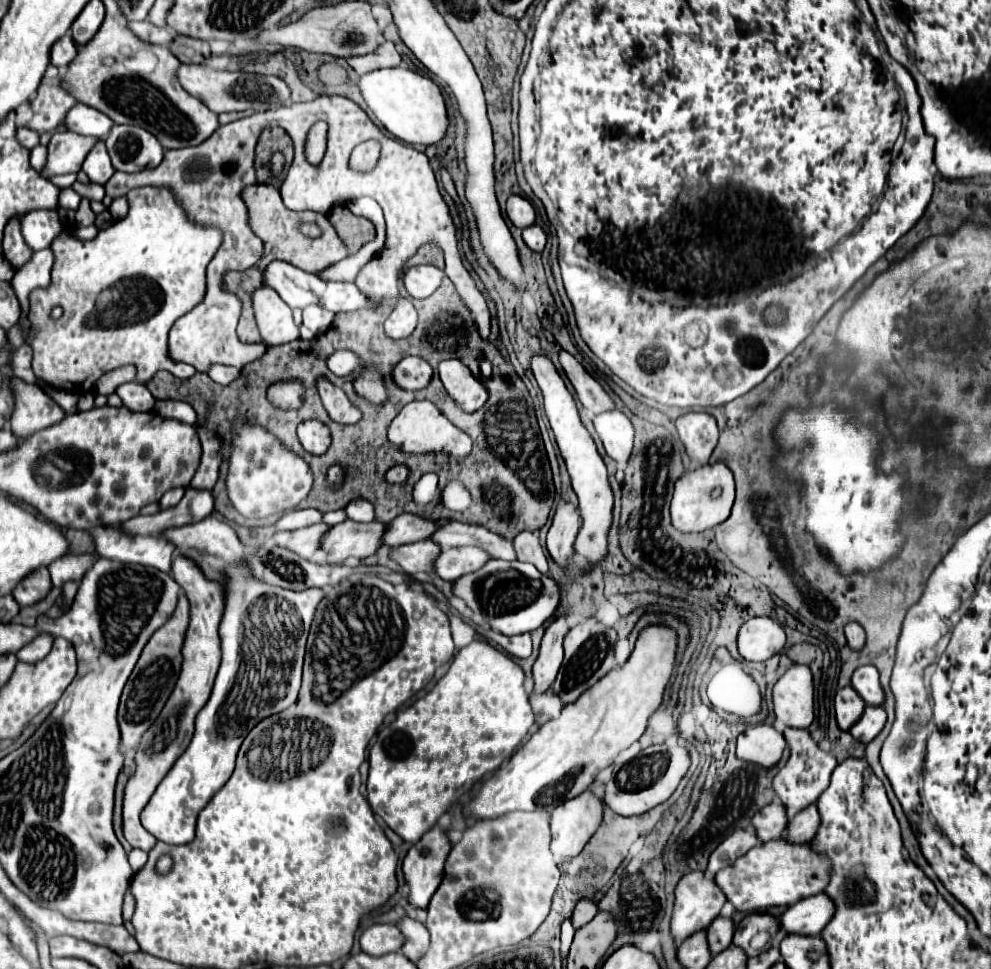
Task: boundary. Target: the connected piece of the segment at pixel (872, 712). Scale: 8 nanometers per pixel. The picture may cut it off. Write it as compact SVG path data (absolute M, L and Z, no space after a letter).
M867 706L863 712L863 718L859 718L859 722L851 728L851 736L867 744L881 734L881 730L885 728L885 722L887 722L887 712L881 706L873 706L873 708Z

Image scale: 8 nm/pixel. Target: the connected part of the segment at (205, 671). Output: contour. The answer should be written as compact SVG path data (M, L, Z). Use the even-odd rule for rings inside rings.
M177 554L175 562L173 562L173 578L185 590L189 604L191 604L191 620L189 620L183 648L181 648L183 666L181 666L179 680L177 680L167 704L163 706L159 718L151 724L151 730L147 730L147 734L143 734L141 746L135 754L135 774L125 784L125 794L123 794L123 836L133 848L141 848L145 852L149 852L157 840L141 826L139 814L145 808L145 804L149 802L149 798L153 796L159 782L171 770L175 760L189 746L191 736L193 736L195 718L211 696L213 682L215 682L215 676L219 670L219 662L221 662L219 622L221 622L223 610L225 610L223 586L219 582L209 580L203 574L203 570L199 566L195 566L195 562L191 558L185 558L181 554Z

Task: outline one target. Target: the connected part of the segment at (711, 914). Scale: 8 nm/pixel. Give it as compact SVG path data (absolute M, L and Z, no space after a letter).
M701 870L685 874L675 888L675 908L671 920L671 934L683 942L697 930L707 928L727 902L723 890L703 876Z

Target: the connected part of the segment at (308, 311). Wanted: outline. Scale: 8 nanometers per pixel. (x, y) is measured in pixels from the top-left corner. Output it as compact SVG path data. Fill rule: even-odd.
M307 306L307 308L303 308L303 324L315 336L319 336L319 334L323 334L323 332L329 330L329 326L333 322L333 316L335 314L331 314L329 310L325 310L321 306Z

